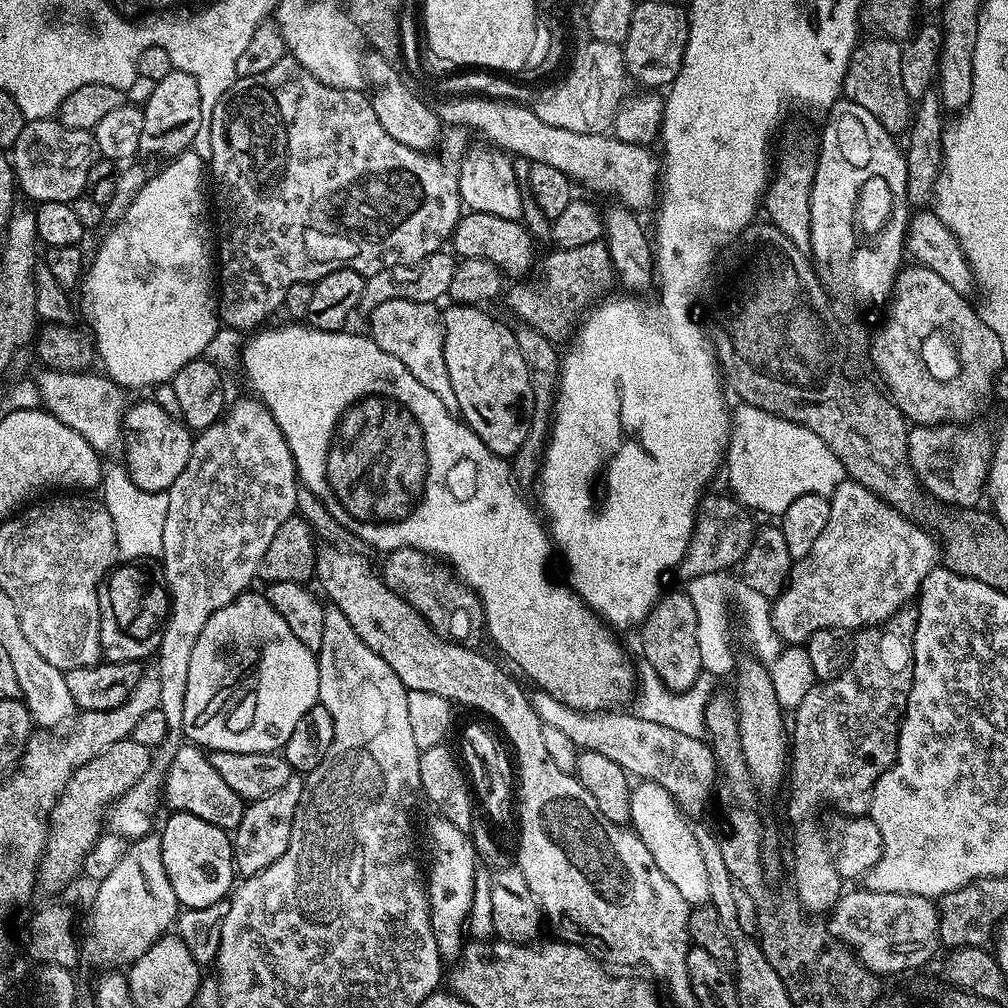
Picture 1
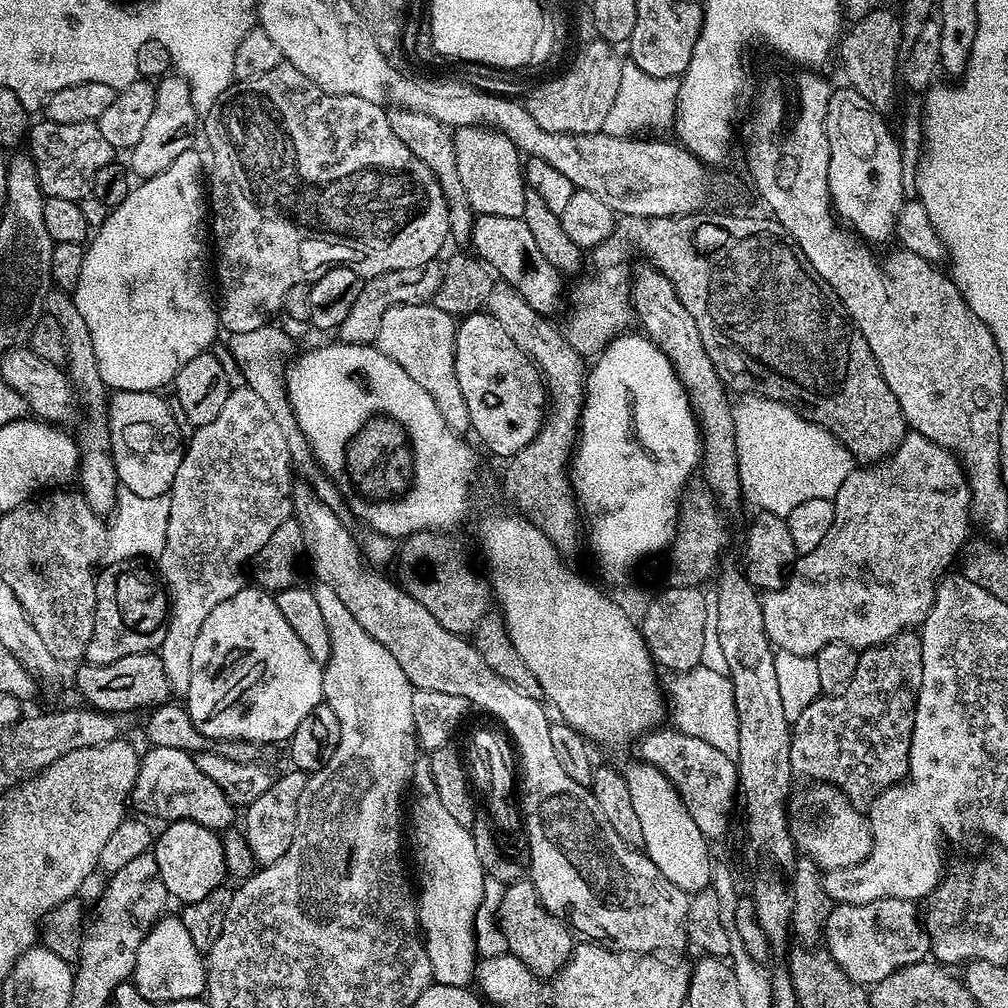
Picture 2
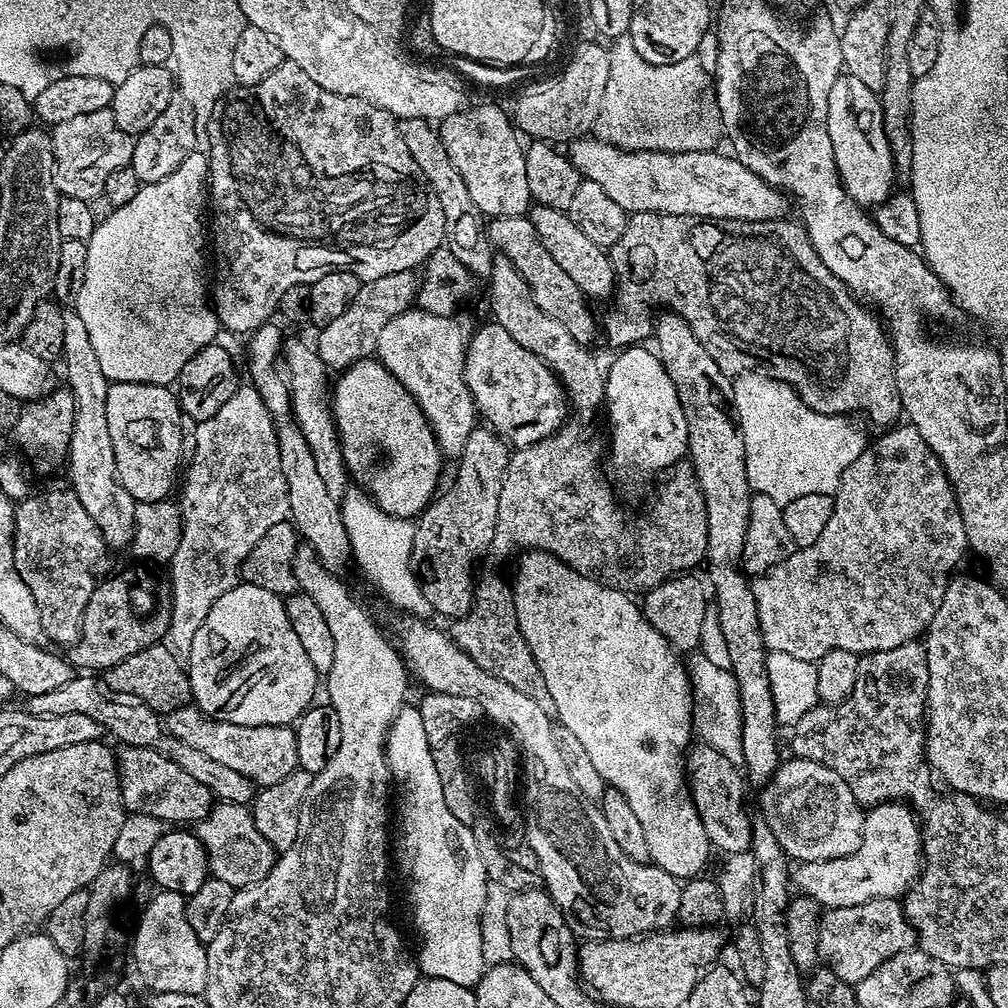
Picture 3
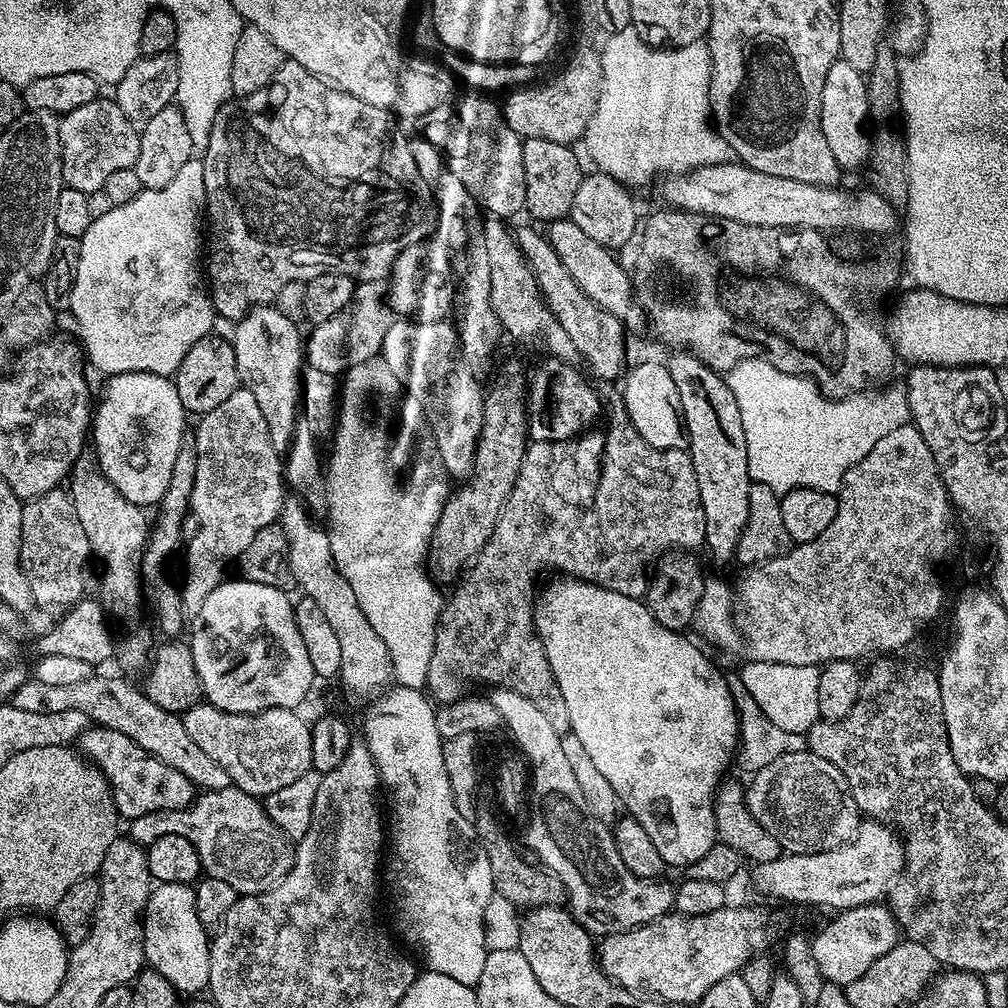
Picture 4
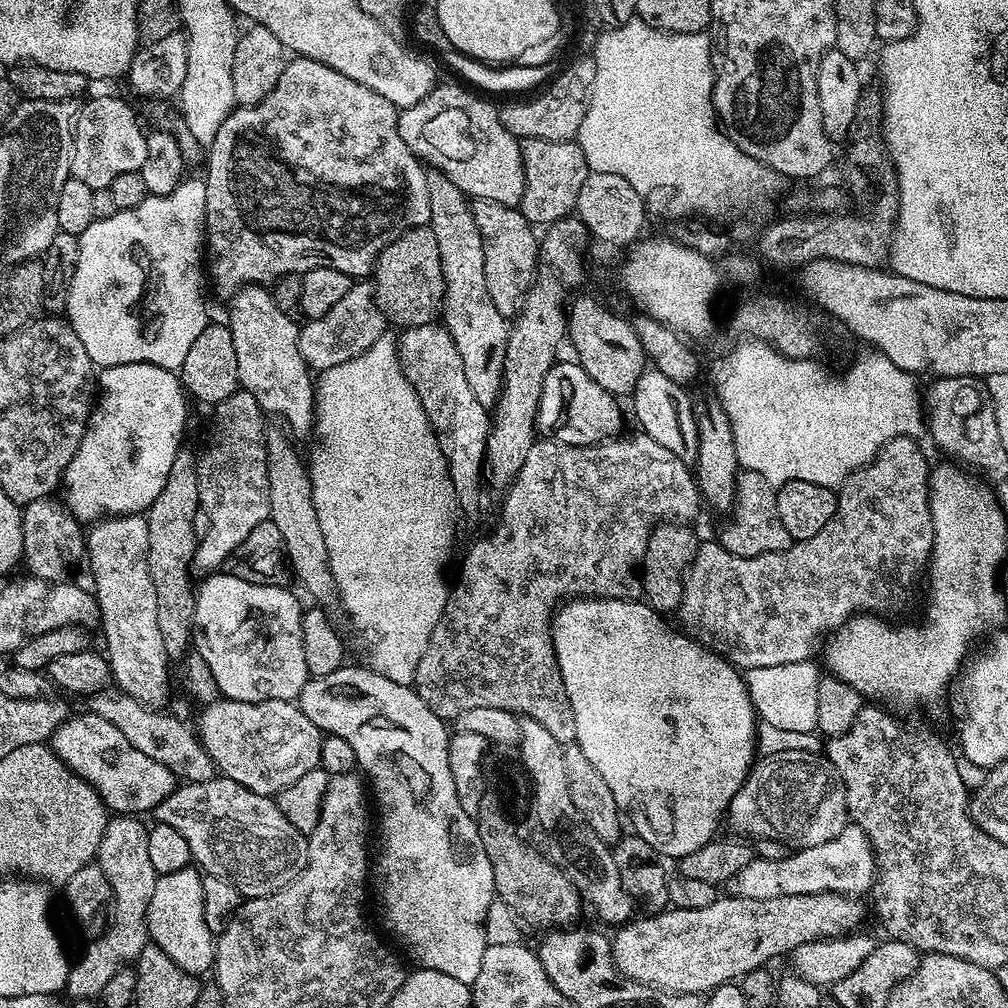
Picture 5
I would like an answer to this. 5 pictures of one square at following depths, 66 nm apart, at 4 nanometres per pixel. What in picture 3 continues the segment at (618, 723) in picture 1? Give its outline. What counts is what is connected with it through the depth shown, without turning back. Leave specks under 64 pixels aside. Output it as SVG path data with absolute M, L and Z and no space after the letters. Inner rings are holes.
M700 742L693 745L686 756L690 795L699 817L702 818L709 845L728 854L747 853L752 845L752 825L744 798L748 786L743 771L729 762L720 751Z

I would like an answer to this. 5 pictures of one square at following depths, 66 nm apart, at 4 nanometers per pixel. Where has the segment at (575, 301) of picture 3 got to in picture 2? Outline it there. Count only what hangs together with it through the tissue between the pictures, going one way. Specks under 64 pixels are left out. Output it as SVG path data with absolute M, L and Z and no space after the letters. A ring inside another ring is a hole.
M502 214L477 215L472 221L470 248L493 273L518 290L524 301L534 310L551 313L551 308L562 300L565 277L542 256L542 249L538 247L538 242L530 231L530 226L526 226L523 216L502 218Z

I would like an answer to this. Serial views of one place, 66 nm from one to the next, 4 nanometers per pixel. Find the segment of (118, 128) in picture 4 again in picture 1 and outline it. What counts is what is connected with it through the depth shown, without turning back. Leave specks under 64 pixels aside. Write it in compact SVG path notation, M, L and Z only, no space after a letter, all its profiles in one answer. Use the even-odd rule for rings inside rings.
M59 119L30 120L25 123L22 134L18 134L18 142L10 150L12 170L19 191L24 192L30 199L40 204L46 202L62 202L71 204L72 201L85 195L86 174L90 174L90 166L98 159L93 133L89 130L70 130L70 126L62 126Z

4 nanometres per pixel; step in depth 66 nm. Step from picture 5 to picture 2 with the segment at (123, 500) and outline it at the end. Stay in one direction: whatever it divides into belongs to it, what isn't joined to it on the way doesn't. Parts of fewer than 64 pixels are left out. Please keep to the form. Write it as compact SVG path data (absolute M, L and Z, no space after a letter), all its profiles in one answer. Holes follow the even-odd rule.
M152 390L146 392L117 391L110 400L110 431L112 433L111 453L116 461L116 475L119 483L127 491L138 494L142 498L154 498L171 493L174 474L182 462L186 444L181 437L174 414L170 414L168 400Z

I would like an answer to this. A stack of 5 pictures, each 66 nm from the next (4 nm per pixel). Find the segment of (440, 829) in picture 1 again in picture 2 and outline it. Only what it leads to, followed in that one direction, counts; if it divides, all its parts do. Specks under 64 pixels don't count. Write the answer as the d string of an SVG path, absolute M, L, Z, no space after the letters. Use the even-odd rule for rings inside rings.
M417 763L414 768L414 788L421 792L412 808L412 844L416 847L416 868L418 870L417 916L420 920L424 944L430 957L433 981L444 985L467 987L475 979L478 953L476 936L473 934L473 919L481 905L484 893L485 870L479 861L474 846L471 827L450 814L436 793L432 771L427 763Z

